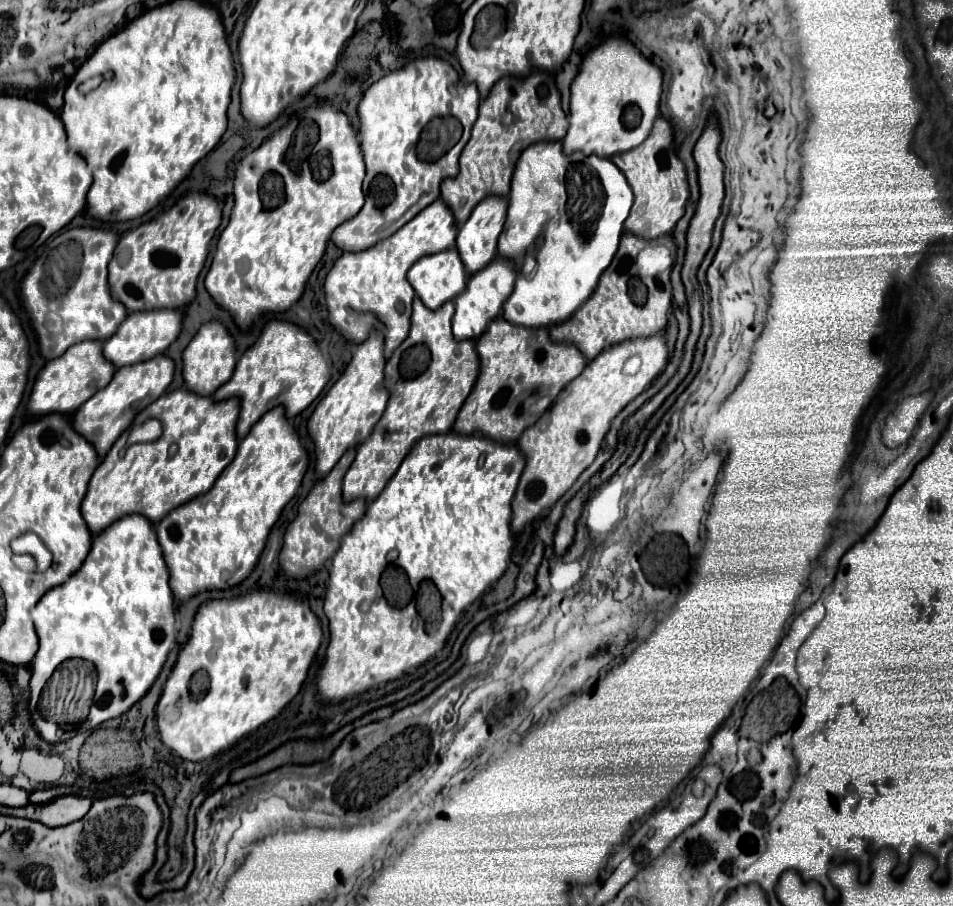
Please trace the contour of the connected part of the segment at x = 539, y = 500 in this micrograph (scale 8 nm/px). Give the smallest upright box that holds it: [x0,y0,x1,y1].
[512,334,668,534]

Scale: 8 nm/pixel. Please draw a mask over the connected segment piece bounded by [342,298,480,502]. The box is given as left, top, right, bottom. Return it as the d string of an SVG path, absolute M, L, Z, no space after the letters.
M414 298L410 334L394 350L384 368L382 386L390 394L388 406L372 436L356 450L356 460L344 476L344 502L358 498L372 502L420 438L452 430L456 414L468 398L480 366L474 342L456 342L456 338L452 338L452 310L454 304L446 302L436 314L432 314L432 310L420 306L420 298Z

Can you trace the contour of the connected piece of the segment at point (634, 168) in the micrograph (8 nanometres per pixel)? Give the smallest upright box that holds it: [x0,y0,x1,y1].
[610,118,690,240]

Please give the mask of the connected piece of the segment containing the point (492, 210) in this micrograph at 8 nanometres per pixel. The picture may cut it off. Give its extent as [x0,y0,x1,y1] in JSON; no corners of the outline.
[456,198,506,276]

